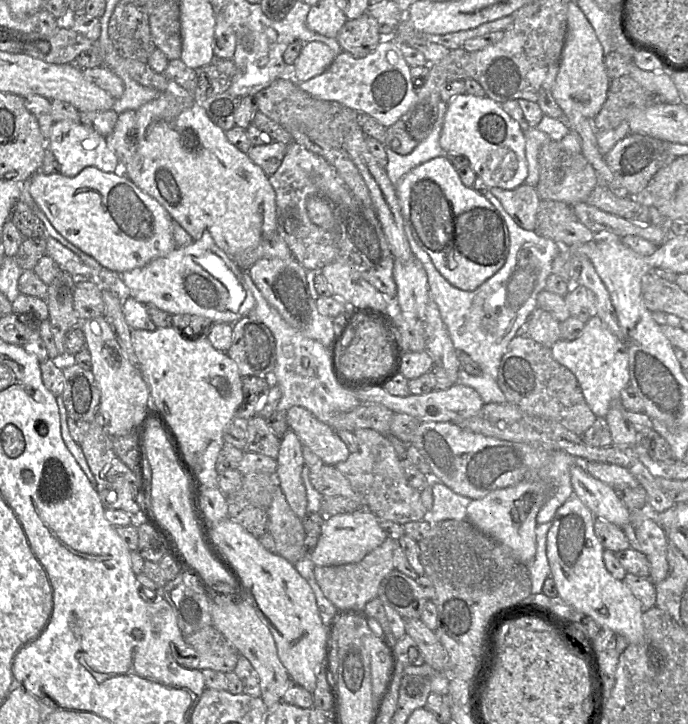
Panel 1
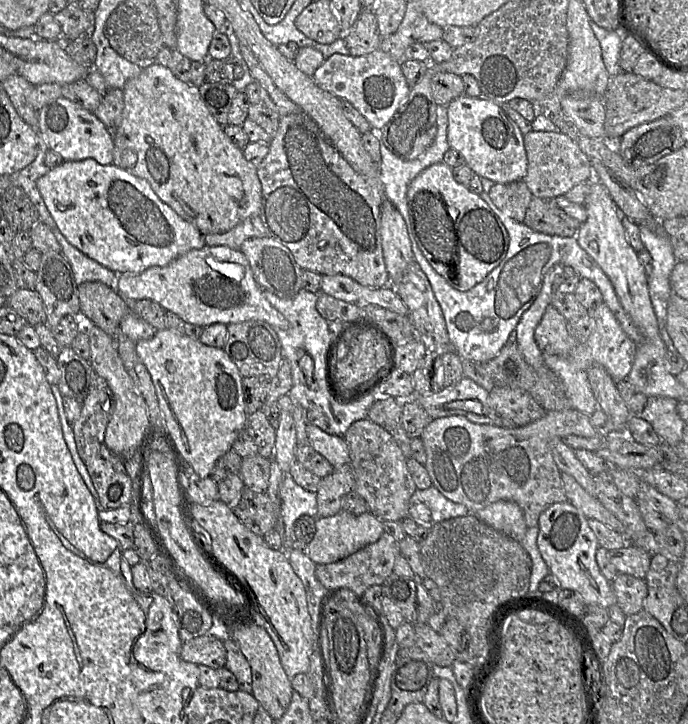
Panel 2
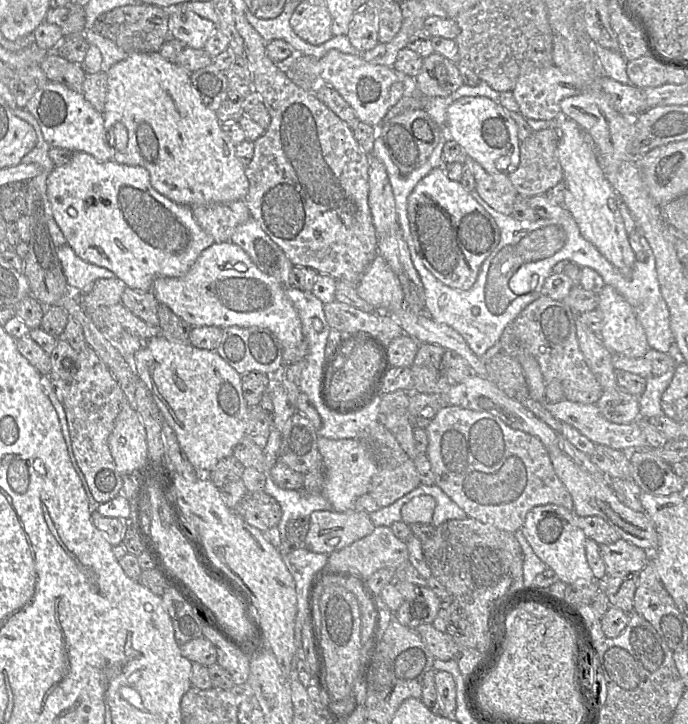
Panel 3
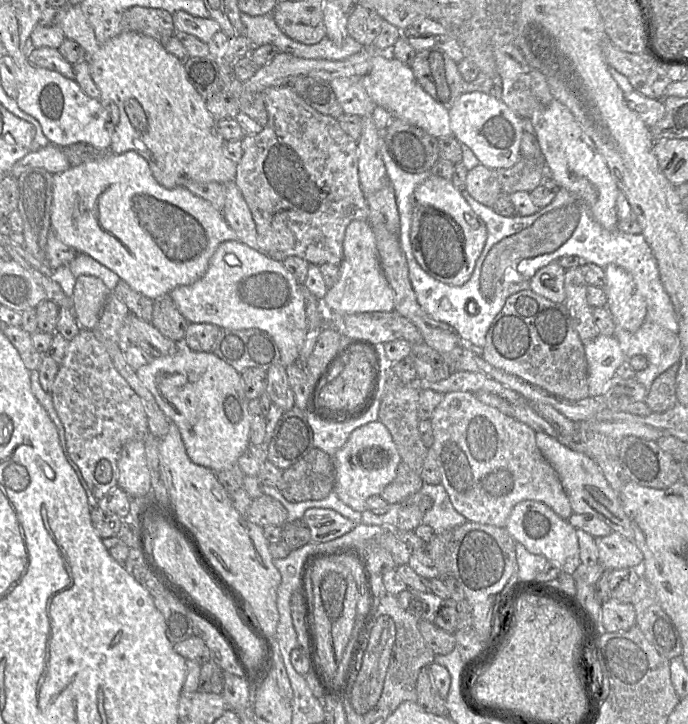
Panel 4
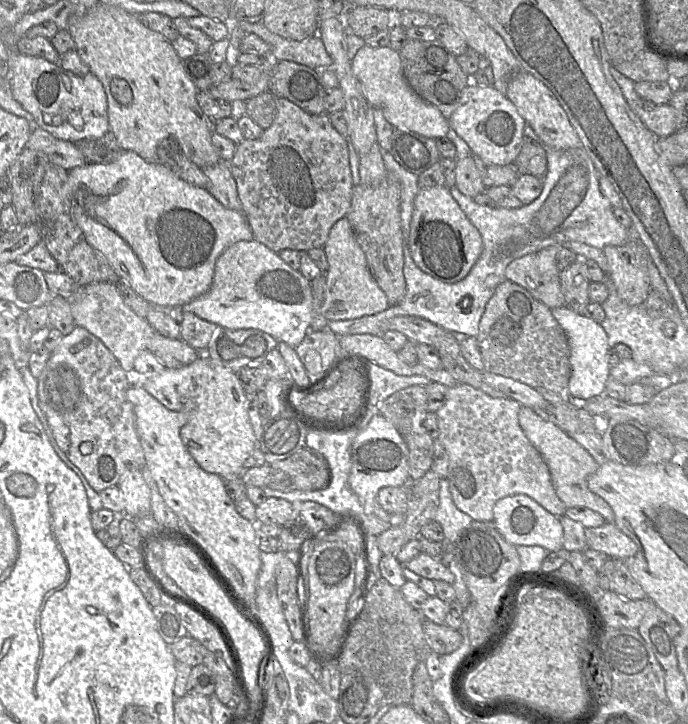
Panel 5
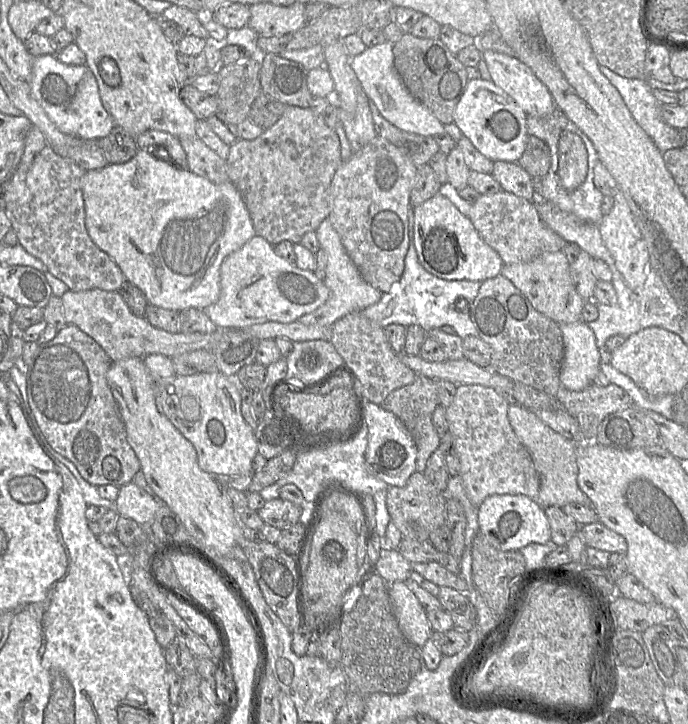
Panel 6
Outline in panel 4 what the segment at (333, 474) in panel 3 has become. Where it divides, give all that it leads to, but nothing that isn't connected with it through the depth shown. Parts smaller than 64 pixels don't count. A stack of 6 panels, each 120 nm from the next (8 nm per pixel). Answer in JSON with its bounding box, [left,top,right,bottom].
[333,420,401,514]

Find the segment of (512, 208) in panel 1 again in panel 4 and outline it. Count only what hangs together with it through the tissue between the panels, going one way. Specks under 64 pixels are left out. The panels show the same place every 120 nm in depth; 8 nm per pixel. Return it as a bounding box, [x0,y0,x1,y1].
[465,164,502,207]

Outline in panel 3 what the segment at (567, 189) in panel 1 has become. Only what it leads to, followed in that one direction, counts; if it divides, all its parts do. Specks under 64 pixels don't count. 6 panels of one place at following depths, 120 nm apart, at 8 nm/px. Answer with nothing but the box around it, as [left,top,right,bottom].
[508,128,563,198]

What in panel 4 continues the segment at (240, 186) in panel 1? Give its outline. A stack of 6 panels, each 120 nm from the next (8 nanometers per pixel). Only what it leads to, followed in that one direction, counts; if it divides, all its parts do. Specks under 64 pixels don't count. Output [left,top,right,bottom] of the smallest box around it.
[87,31,237,189]

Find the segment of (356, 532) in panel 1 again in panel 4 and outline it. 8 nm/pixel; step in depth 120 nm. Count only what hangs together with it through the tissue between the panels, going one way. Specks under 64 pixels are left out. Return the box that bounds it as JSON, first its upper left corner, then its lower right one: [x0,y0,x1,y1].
[303,508,357,543]

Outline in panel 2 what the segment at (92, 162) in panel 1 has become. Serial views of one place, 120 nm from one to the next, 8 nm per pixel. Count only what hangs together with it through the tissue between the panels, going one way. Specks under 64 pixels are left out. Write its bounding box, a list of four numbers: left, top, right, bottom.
[38,96,113,165]

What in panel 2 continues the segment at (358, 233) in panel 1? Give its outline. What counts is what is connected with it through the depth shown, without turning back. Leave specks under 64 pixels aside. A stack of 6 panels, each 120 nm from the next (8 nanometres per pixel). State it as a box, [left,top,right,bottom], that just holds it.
[257,112,390,288]

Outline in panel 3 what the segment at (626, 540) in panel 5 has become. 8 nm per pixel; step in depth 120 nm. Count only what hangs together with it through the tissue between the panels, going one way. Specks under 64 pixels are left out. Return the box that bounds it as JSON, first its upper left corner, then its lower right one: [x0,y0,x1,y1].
[599,539,650,576]

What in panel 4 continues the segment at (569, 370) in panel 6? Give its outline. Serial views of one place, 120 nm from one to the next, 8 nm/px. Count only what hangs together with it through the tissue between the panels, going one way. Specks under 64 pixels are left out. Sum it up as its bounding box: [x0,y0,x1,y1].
[584,334,628,396]

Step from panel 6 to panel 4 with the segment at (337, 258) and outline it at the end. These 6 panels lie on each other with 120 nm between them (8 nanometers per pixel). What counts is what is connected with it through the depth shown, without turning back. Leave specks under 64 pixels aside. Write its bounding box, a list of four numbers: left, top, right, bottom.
[322,220,394,315]

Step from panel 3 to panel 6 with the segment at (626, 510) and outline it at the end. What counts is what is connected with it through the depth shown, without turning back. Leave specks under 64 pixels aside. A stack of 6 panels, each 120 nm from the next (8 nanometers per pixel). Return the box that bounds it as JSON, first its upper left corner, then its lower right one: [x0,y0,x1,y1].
[507,402,591,507]

